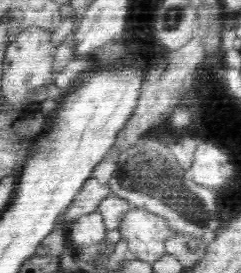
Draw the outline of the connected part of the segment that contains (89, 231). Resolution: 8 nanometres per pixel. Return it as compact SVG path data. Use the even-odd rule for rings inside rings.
M98 209L94 213L83 215L81 218L73 221L69 225L68 230L70 232L70 241L72 241L72 246L69 247L71 249L74 247L88 247L88 245L98 244L98 241L102 241L106 237L107 232L102 214Z

